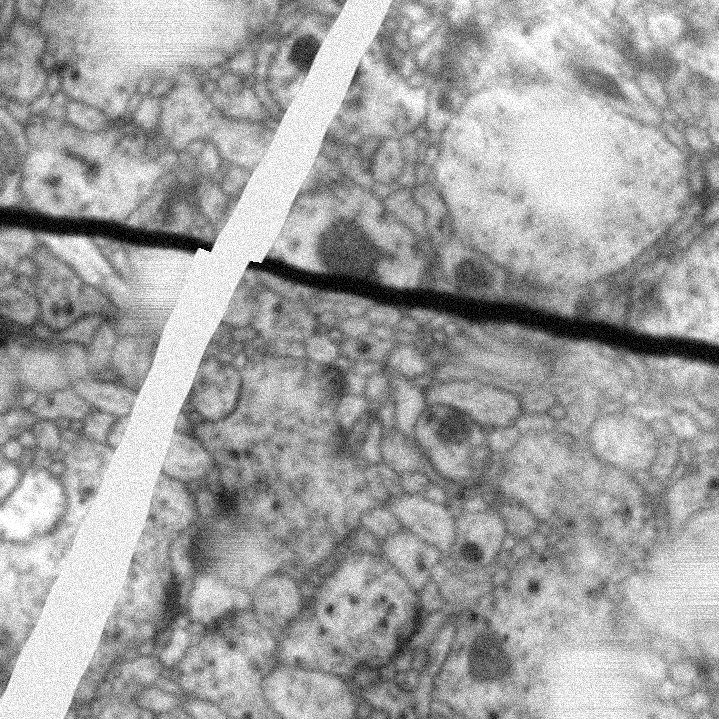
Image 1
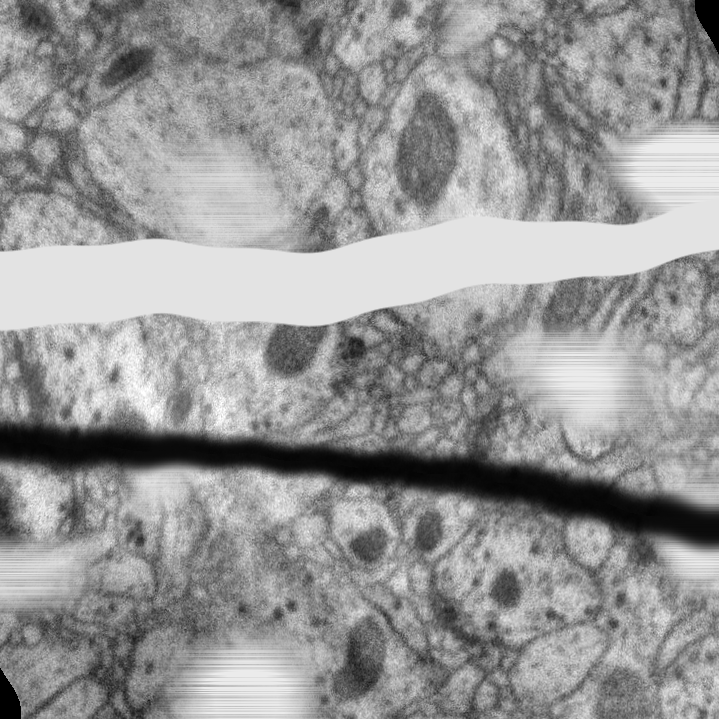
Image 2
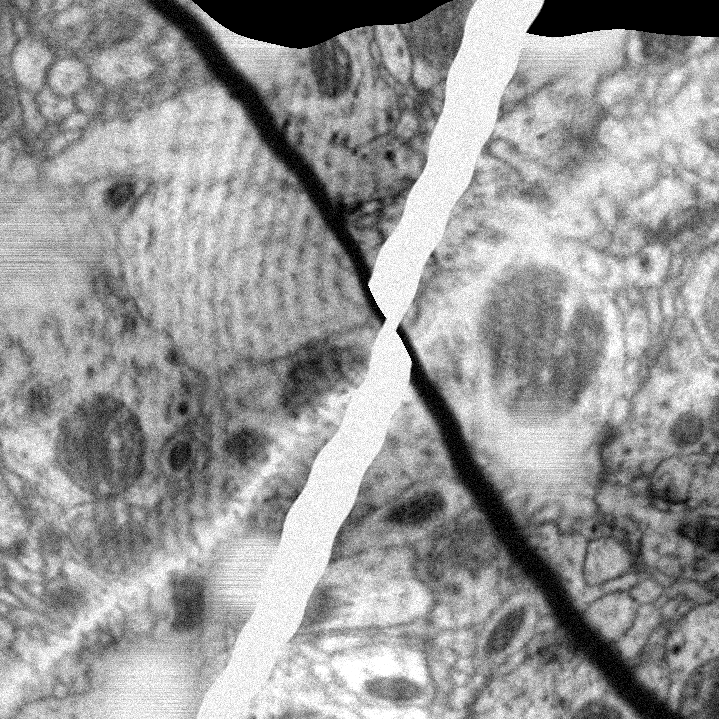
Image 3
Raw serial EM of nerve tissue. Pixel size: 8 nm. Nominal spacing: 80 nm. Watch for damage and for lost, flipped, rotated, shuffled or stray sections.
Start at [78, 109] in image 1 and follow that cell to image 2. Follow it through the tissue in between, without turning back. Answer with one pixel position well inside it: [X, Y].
[611, 0]

